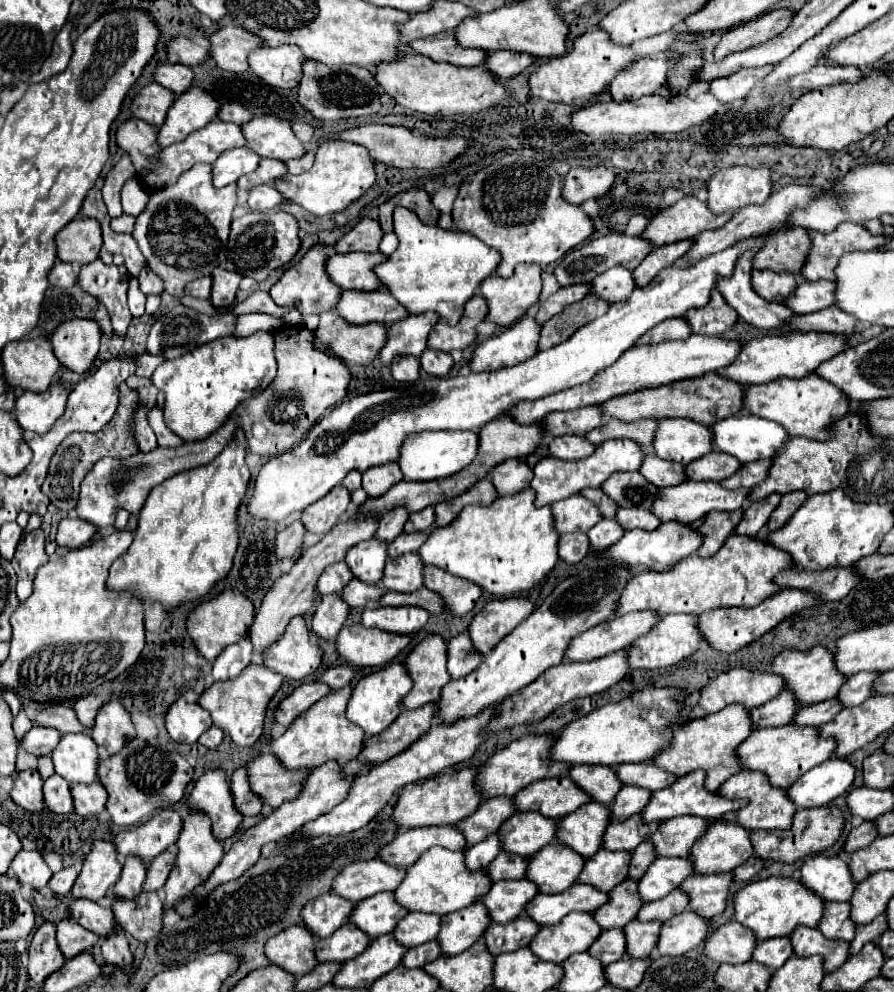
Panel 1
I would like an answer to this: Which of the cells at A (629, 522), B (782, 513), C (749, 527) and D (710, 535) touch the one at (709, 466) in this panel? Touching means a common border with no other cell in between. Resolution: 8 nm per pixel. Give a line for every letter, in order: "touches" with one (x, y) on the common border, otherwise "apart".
A: apart
B: apart
C: apart
D: apart

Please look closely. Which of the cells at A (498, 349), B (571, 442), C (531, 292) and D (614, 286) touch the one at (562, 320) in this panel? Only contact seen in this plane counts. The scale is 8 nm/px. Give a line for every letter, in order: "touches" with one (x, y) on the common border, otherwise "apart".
A: touches (538, 338)
B: apart
C: apart
D: touches (599, 298)

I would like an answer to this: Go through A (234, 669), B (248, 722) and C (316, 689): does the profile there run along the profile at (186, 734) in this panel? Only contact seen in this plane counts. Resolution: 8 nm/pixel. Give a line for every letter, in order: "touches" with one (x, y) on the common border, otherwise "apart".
A: apart
B: touches (207, 711)
C: apart

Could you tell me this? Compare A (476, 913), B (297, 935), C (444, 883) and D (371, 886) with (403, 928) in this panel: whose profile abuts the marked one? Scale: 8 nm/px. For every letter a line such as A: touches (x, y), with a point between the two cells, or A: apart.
A: touches (439, 928)
B: apart
C: touches (425, 911)
D: apart

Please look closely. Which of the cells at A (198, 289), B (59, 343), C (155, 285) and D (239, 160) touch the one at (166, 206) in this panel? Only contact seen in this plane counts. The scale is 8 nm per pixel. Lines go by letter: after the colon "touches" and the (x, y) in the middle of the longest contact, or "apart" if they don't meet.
A: touches (195, 279)
B: apart
C: touches (158, 274)
D: touches (213, 182)

